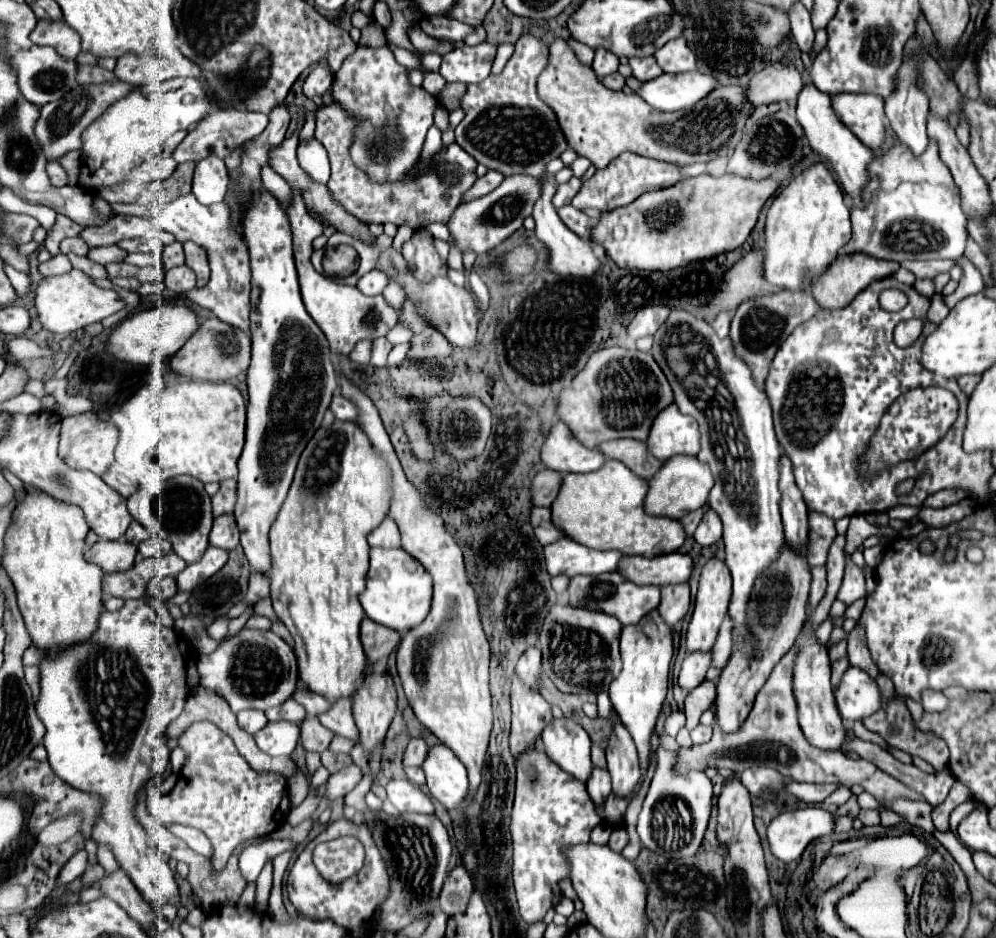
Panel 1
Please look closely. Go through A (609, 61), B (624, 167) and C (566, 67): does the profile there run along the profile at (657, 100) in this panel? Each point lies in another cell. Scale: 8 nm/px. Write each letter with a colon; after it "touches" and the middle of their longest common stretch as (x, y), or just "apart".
A: apart
B: apart
C: touches (676, 110)

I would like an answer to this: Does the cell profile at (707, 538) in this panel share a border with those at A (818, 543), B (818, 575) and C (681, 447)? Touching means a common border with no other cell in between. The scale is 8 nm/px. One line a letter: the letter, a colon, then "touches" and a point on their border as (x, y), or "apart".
A: apart
B: apart
C: apart

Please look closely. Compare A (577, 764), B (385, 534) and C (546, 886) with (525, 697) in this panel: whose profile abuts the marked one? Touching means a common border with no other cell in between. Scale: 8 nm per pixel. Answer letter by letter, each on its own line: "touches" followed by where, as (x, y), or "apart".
A: touches (541, 732)
B: apart
C: touches (525, 751)

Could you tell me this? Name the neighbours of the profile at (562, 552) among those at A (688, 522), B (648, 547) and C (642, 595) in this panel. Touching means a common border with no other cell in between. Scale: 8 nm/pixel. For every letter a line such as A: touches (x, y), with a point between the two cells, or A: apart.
A: apart
B: touches (593, 548)
C: touches (593, 575)

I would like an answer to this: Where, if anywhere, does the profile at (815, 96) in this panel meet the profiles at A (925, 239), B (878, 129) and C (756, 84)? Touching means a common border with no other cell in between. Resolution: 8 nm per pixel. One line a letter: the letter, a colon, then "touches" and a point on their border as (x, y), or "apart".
A: touches (865, 186)
B: touches (846, 126)
C: touches (799, 91)

